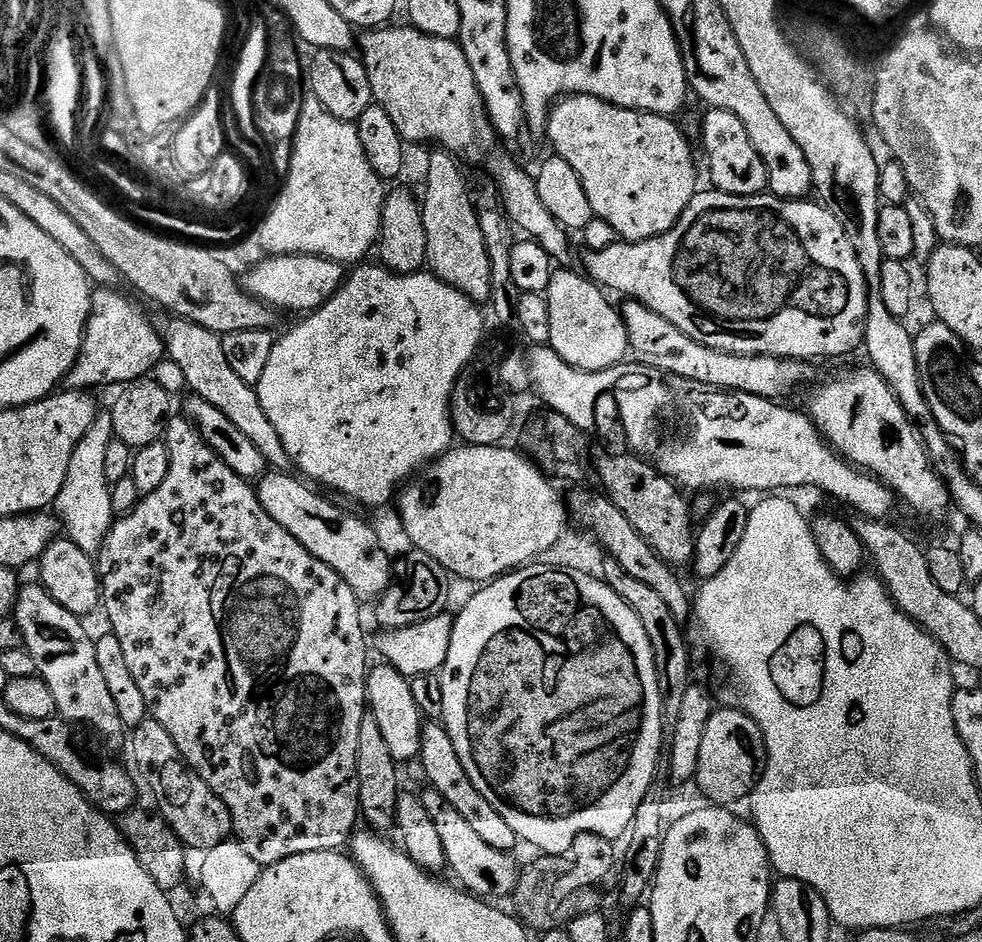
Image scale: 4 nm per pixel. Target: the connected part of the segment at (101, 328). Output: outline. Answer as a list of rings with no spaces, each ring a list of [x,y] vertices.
[[[100,286],[92,293],[92,312],[88,316],[80,357],[66,377],[69,389],[97,390],[107,384],[130,384],[133,380],[147,377],[156,363],[165,359],[165,337],[130,297],[116,290],[112,286]]]

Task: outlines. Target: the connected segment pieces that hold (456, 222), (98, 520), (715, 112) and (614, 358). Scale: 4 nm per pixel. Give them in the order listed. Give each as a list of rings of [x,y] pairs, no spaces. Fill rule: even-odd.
[[[443,150],[430,151],[430,172],[422,185],[422,222],[426,230],[426,250],[428,251],[427,267],[432,275],[437,276],[442,282],[454,286],[462,294],[472,300],[484,302],[491,294],[491,262],[487,256],[486,240],[479,226],[479,216],[476,213],[474,196],[468,193],[468,180],[460,169],[461,161],[451,152]]]
[[[104,410],[97,415],[95,422],[86,430],[82,442],[74,450],[74,458],[70,458],[70,470],[66,470],[66,482],[62,482],[62,490],[54,505],[55,515],[66,531],[67,539],[78,546],[86,555],[99,557],[100,547],[106,534],[112,529],[112,485],[106,478],[106,450],[113,439],[112,414]]]
[[[708,108],[704,121],[700,124],[700,144],[704,147],[704,156],[708,159],[708,176],[712,179],[711,187],[718,192],[735,196],[759,196],[767,189],[768,175],[766,162],[754,150],[746,126],[730,110]]]
[[[572,270],[553,271],[546,299],[550,306],[548,344],[570,366],[597,372],[625,363],[629,355],[628,335],[617,305],[607,300],[605,289],[587,275]]]

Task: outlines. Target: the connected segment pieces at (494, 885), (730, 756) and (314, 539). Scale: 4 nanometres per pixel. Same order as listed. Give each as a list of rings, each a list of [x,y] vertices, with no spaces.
[[[428,790],[423,793],[422,799],[426,806],[426,814],[430,814],[430,818],[434,818],[434,827],[442,837],[442,848],[446,850],[448,868],[461,880],[457,881],[473,896],[481,898],[511,897],[519,884],[521,874],[521,869],[518,865],[516,866],[515,855],[512,852],[494,850],[494,846],[486,843],[467,824],[466,818],[462,818],[462,814],[458,814],[458,810],[454,810],[454,806],[450,806],[450,802],[446,802],[446,798],[442,798],[442,794]]]
[[[727,706],[721,709],[713,711],[706,723],[694,783],[705,801],[716,806],[736,806],[732,804],[751,797],[766,770],[768,755],[762,730],[745,712]]]
[[[268,470],[260,477],[256,497],[262,502],[266,514],[270,514],[270,518],[274,518],[282,530],[298,538],[298,542],[302,542],[302,546],[306,546],[314,558],[326,562],[330,570],[337,572],[342,582],[354,590],[357,600],[379,601],[394,579],[394,560],[388,557],[379,534],[354,513],[343,512],[311,483],[288,475],[292,474],[284,470]]]

